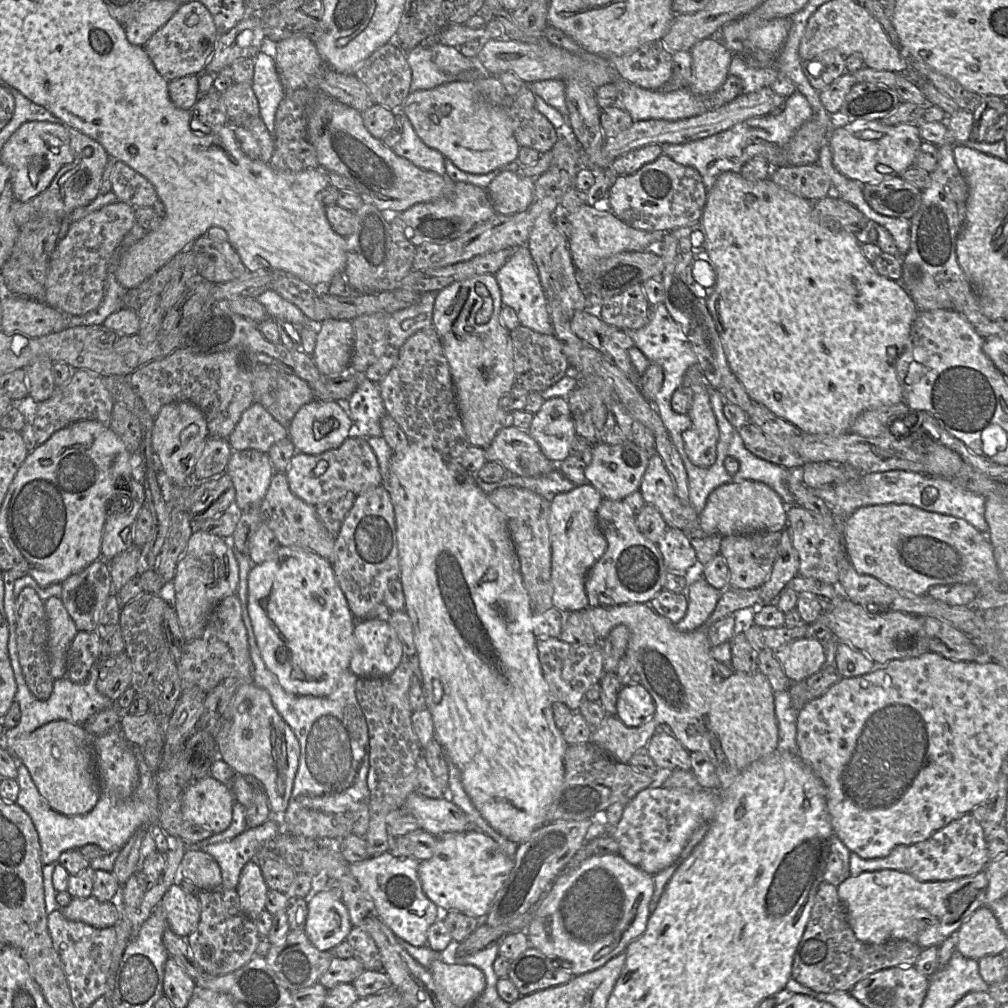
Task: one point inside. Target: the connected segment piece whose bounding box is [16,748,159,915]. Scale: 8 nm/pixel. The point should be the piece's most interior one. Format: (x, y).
(110, 824)

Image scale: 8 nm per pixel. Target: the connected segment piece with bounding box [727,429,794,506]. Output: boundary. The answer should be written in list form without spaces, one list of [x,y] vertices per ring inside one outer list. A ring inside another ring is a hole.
[[[737,429],[734,430],[727,455],[735,457],[739,463],[738,471],[731,481],[763,482],[779,494],[786,506],[794,505],[794,497],[788,487],[788,475],[791,471],[752,454],[746,449]]]

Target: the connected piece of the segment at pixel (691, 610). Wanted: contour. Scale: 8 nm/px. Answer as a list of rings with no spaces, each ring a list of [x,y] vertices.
[[[699,573],[690,577],[686,589],[687,611],[675,624],[681,632],[691,632],[702,627],[715,610],[722,591],[711,586]]]

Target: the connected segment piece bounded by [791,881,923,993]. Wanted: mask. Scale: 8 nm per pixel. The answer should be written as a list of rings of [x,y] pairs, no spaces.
[[[823,881],[815,896],[810,918],[794,954],[791,977],[816,992],[849,992],[857,982],[882,969],[914,966],[922,948],[906,940],[865,943],[854,934],[838,897],[837,887]]]

